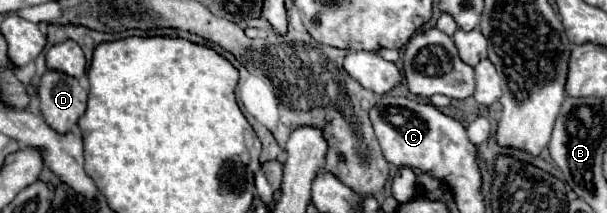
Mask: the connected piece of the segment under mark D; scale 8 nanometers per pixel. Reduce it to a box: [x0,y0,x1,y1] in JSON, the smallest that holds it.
[39,70,87,132]

